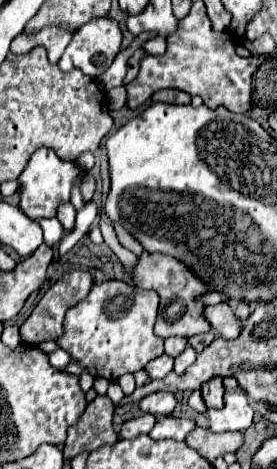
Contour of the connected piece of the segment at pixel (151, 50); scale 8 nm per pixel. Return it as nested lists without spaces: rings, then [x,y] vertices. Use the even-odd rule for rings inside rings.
[[[156,36],[156,38],[152,38],[152,40],[148,40],[148,42],[144,44],[144,50],[146,50],[148,54],[160,56],[160,54],[166,52],[166,40],[160,38],[160,36]]]

